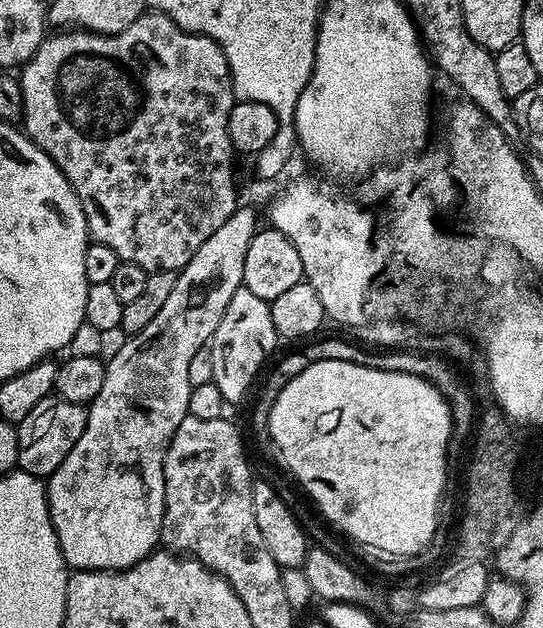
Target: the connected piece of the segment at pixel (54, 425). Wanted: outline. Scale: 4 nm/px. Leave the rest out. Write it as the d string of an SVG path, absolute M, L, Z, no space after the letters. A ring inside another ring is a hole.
M49 396L38 400L38 405L16 426L18 432L18 467L27 474L46 480L70 456L70 448L78 444L78 436L86 428L88 412L85 407L70 404L70 400L62 400Z

